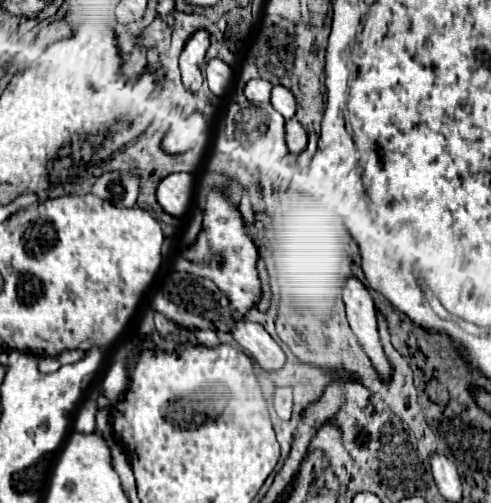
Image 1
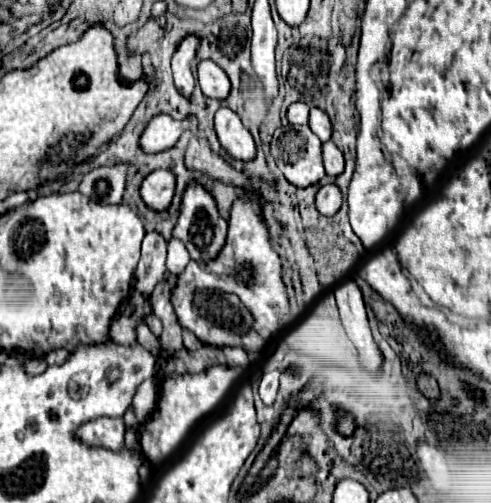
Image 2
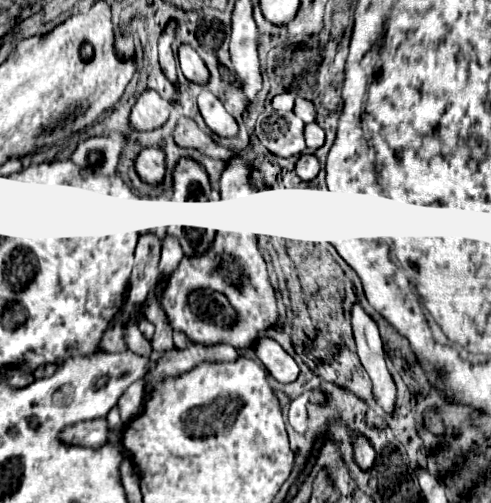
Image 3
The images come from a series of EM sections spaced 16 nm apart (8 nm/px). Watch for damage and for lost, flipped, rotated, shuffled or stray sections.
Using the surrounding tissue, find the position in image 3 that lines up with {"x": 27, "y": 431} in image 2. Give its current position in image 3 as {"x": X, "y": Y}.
{"x": 7, "y": 436}

